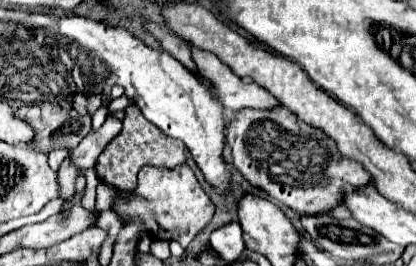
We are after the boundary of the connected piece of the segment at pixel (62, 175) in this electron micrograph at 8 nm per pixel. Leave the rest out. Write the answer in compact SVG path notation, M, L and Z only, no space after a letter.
M69 158L61 164L61 168L59 168L59 172L57 172L57 178L59 178L59 184L61 184L61 198L63 198L65 202L69 202L71 196L75 194L73 184L75 184L75 176L77 176L77 174L79 174L79 170L75 170L75 168L69 166Z

